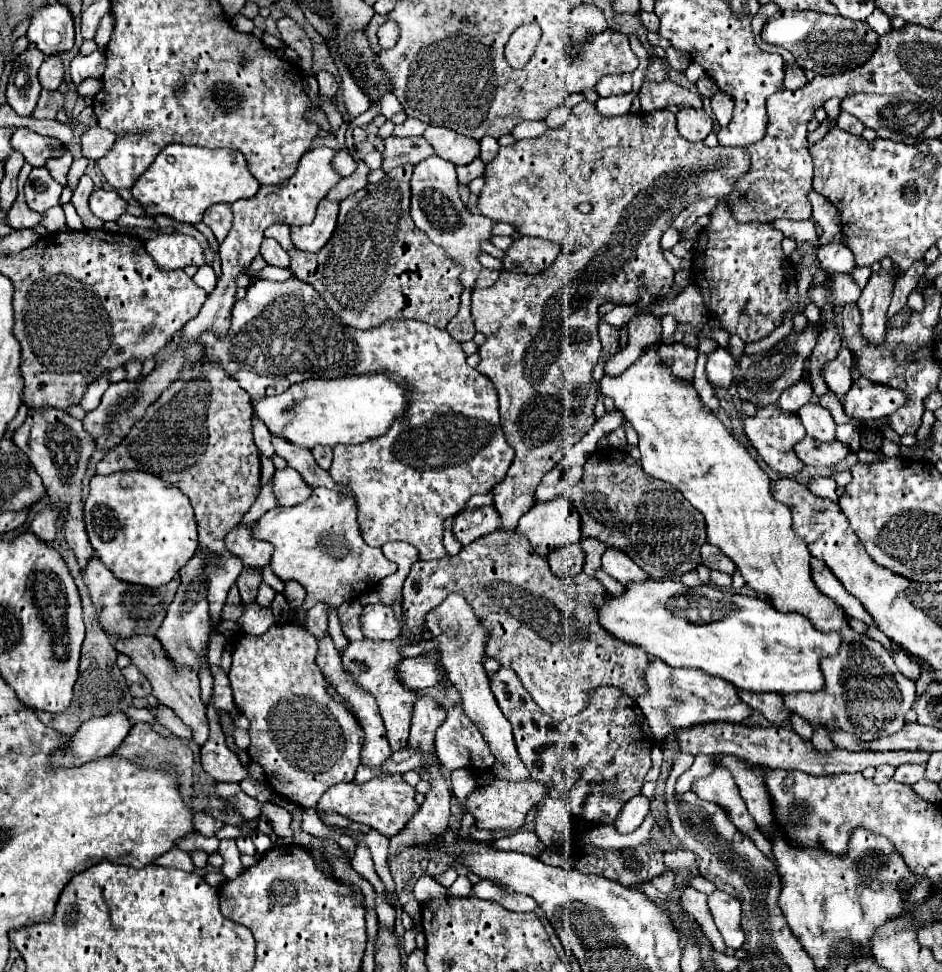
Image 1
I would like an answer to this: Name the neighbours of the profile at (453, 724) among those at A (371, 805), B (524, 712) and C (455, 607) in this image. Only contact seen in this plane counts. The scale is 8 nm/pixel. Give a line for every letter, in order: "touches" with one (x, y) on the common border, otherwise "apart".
A: apart
B: apart
C: touches (480, 733)

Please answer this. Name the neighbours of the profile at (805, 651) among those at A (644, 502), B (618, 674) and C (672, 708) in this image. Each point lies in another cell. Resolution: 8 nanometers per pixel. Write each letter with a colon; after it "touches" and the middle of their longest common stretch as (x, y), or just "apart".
A: touches (664, 579)
B: touches (615, 637)
C: touches (696, 668)

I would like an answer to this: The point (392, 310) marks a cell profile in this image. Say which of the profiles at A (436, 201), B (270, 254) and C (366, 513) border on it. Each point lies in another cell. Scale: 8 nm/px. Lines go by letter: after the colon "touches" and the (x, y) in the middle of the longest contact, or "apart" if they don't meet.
A: touches (427, 234)
B: touches (289, 259)
C: touches (392, 319)

